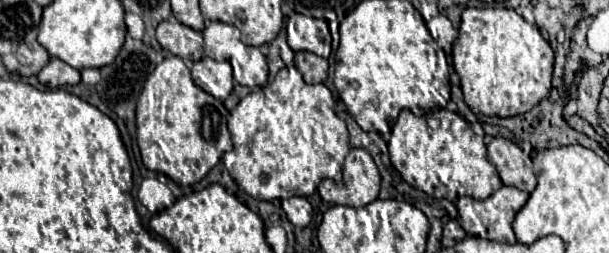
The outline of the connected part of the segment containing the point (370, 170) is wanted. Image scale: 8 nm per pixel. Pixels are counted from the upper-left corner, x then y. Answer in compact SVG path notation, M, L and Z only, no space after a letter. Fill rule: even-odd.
M351 149L345 159L341 185L333 187L333 183L327 183L327 179L323 179L317 191L321 199L331 205L365 207L367 203L377 199L379 185L381 175L373 157L369 157L365 149Z

